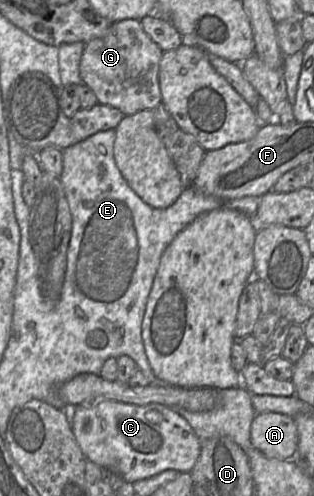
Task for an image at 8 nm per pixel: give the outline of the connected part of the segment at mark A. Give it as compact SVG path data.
M273 412L256 414L250 439L252 445L268 458L290 460L298 453L297 425L288 415Z

